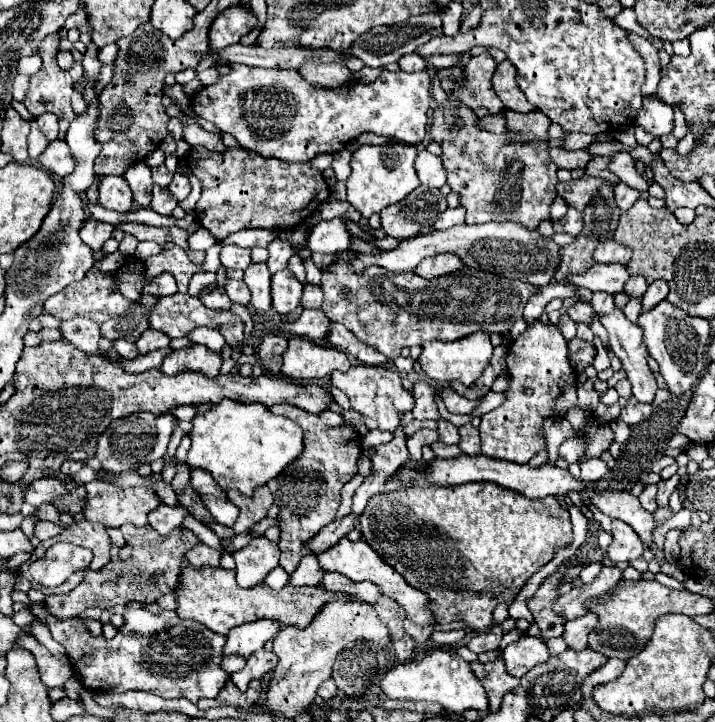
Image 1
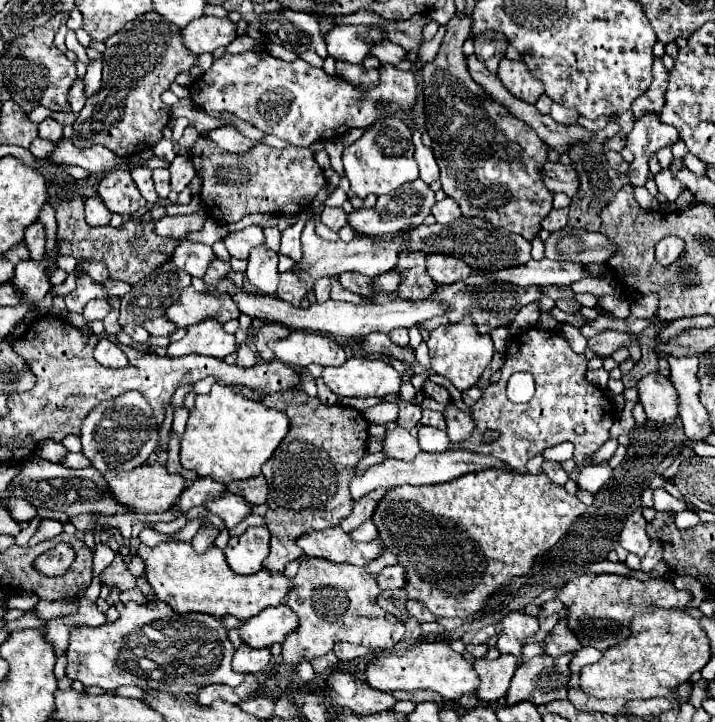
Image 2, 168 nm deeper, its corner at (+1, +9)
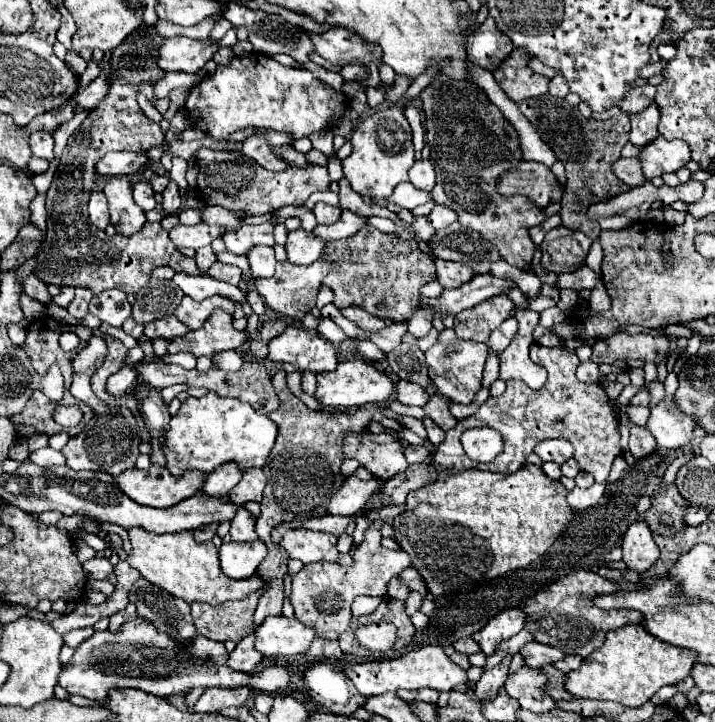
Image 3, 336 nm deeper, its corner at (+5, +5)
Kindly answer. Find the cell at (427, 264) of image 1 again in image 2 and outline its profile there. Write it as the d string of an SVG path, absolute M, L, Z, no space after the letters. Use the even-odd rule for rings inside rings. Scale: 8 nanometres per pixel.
M427 255L427 271L437 285L451 285L467 279L473 269L449 255Z

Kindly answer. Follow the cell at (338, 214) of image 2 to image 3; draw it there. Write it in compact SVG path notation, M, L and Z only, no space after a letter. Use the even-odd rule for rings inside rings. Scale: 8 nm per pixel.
M317 203L315 209L313 209L313 213L315 213L319 225L333 225L333 223L339 219L341 209L339 209L339 207L325 205L325 203Z

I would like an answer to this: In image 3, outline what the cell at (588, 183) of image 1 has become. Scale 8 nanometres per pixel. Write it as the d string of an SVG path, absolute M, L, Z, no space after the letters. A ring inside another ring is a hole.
M523 161L517 169L503 173L499 191L501 195L527 195L539 207L547 207L563 197L563 185L551 169L535 161Z

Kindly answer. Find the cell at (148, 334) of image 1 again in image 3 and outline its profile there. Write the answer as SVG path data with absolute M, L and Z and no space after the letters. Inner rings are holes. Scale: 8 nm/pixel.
M173 315L145 323L145 335L147 335L149 339L163 337L163 339L171 341L171 339L175 339L175 337L185 335L187 331L189 331L189 329L187 329L179 319L175 319Z

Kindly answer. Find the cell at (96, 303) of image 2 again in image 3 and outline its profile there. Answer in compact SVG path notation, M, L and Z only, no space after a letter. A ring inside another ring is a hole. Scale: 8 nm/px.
M111 289L93 295L89 303L89 313L113 327L121 327L123 321L131 315L131 303L127 301L127 295L123 291Z

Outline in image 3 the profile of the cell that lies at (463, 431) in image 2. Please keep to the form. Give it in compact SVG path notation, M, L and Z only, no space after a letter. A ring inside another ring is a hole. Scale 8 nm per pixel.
M435 393L423 409L425 409L427 417L431 417L445 431L451 429L451 427L455 427L455 423L457 423L457 419L449 413L449 399L443 397L443 395L439 395L439 393Z

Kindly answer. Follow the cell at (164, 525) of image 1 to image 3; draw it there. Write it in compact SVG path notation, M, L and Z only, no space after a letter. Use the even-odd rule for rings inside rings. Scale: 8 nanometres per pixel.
M227 463L227 465L215 469L211 475L207 475L205 485L201 487L201 493L219 499L219 497L227 495L229 489L235 487L235 483L239 483L241 475L243 473L235 467L235 463Z

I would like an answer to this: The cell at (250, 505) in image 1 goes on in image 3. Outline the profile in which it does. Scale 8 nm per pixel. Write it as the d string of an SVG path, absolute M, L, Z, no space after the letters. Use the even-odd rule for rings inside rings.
M261 469L243 473L241 481L229 491L231 503L235 503L235 505L245 505L245 503L249 503L249 501L261 503L265 483L267 483L267 479L265 479L265 475L263 475Z

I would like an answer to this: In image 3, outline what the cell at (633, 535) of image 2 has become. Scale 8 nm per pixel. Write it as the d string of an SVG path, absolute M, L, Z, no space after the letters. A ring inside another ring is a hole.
M643 519L635 521L627 529L627 533L623 535L621 549L623 549L623 561L627 563L627 567L637 573L647 571L659 557L659 549Z

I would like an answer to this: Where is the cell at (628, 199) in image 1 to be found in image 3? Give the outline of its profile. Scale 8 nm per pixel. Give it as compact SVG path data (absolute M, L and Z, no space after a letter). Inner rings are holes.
M659 135L657 139L641 147L637 157L643 167L643 177L651 181L653 177L659 177L661 173L681 169L691 159L691 153L689 153L687 143L677 141L677 139L667 141Z

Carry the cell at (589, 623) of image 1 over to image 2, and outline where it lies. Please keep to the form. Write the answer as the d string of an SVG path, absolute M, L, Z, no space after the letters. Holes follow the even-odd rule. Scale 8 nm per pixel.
M559 621L549 635L543 639L543 653L549 657L559 657L565 653L575 653L581 649L581 643L577 641L575 633L567 629L567 621Z

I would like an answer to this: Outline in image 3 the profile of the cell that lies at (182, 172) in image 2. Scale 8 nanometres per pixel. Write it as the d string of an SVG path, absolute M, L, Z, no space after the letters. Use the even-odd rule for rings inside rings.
M171 179L163 191L163 209L165 213L177 213L181 209L181 195L177 183Z

